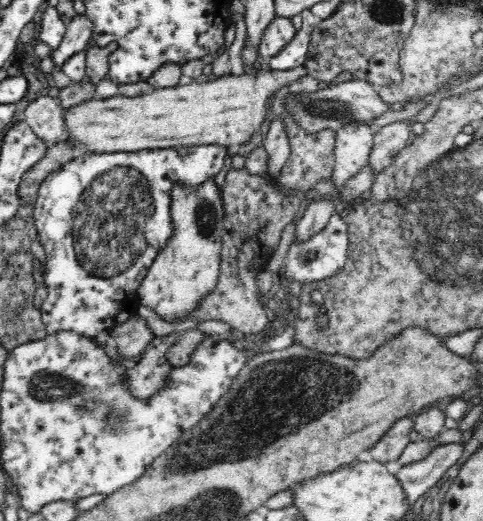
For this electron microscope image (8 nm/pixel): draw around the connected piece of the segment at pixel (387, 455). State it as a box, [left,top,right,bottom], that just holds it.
[370,417,414,464]

